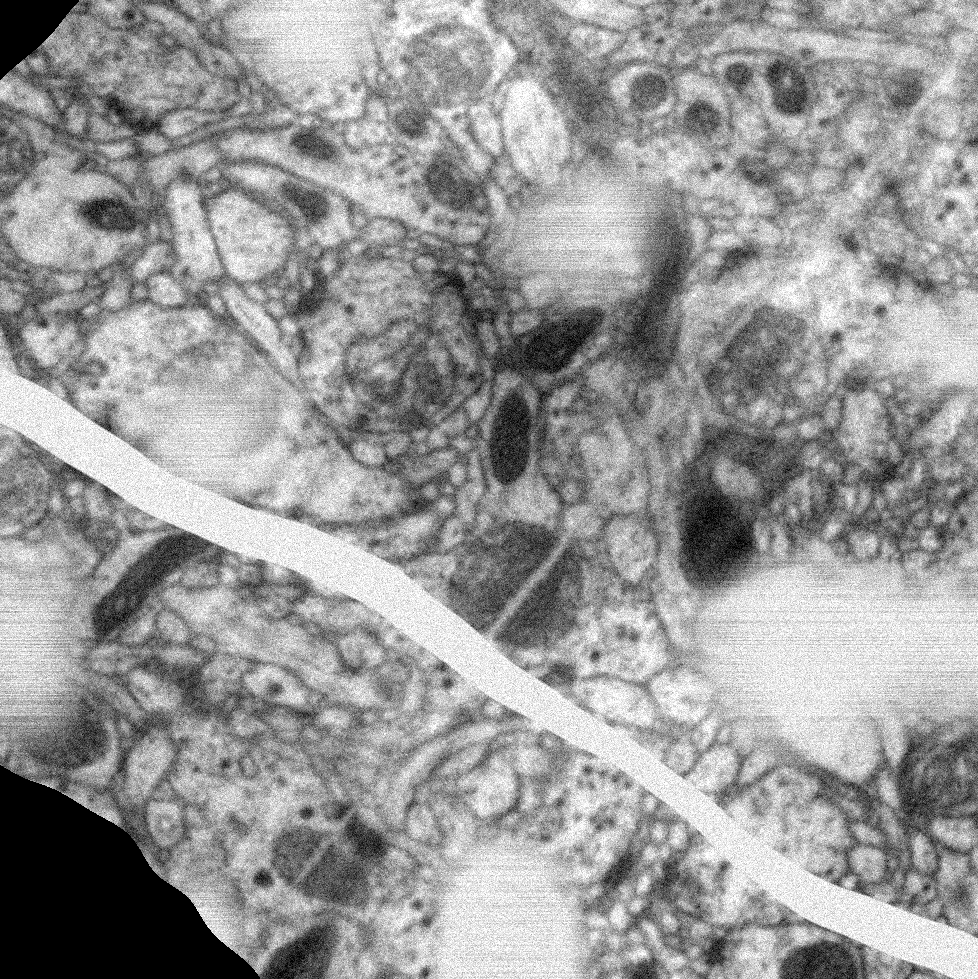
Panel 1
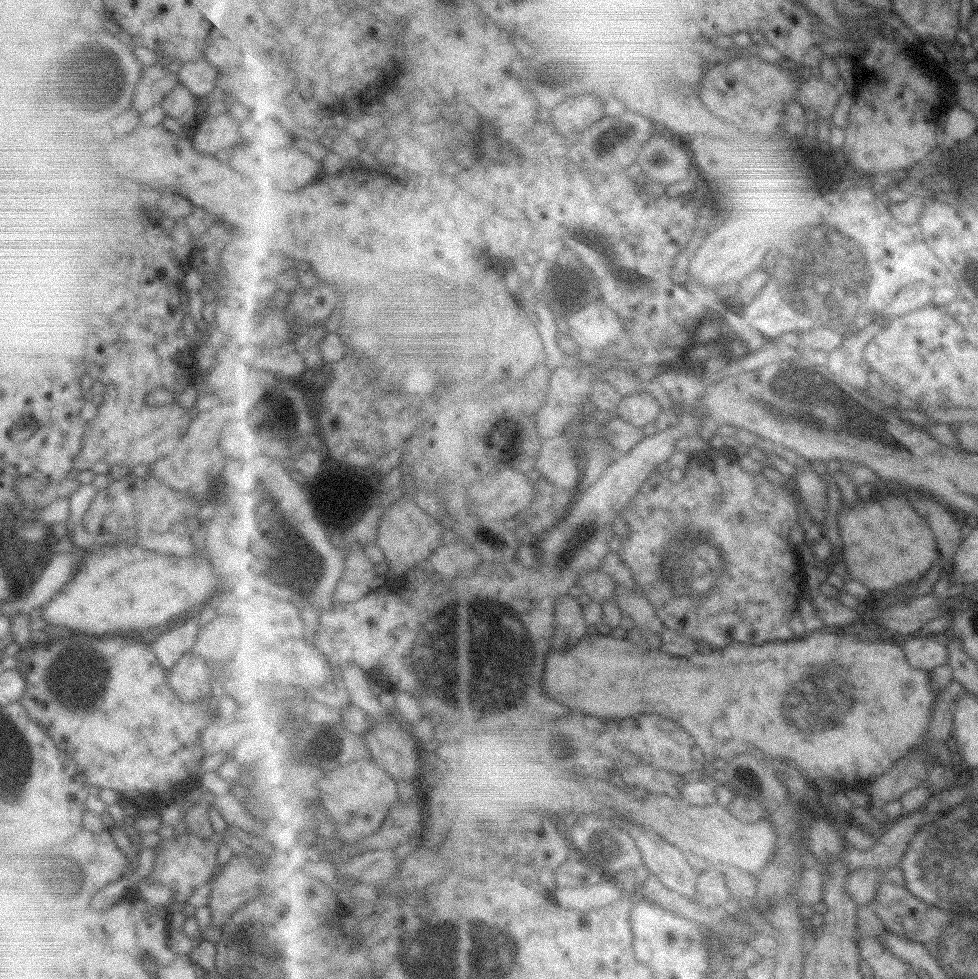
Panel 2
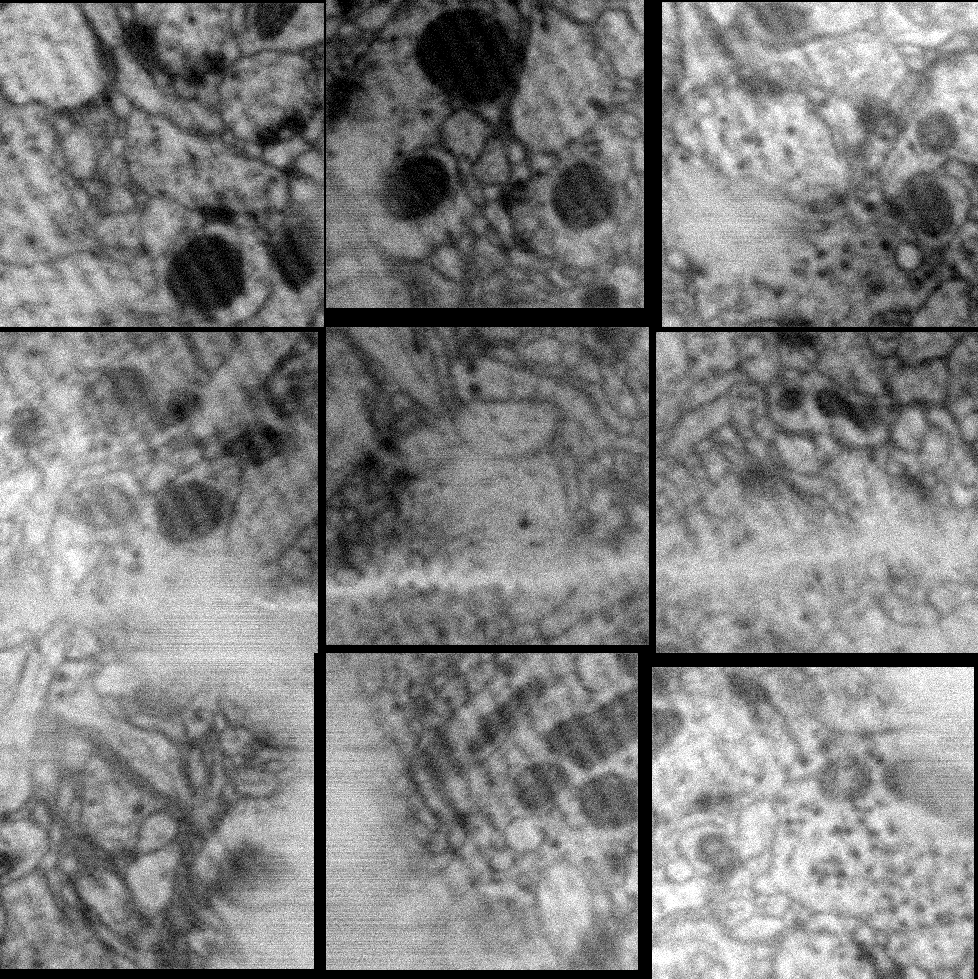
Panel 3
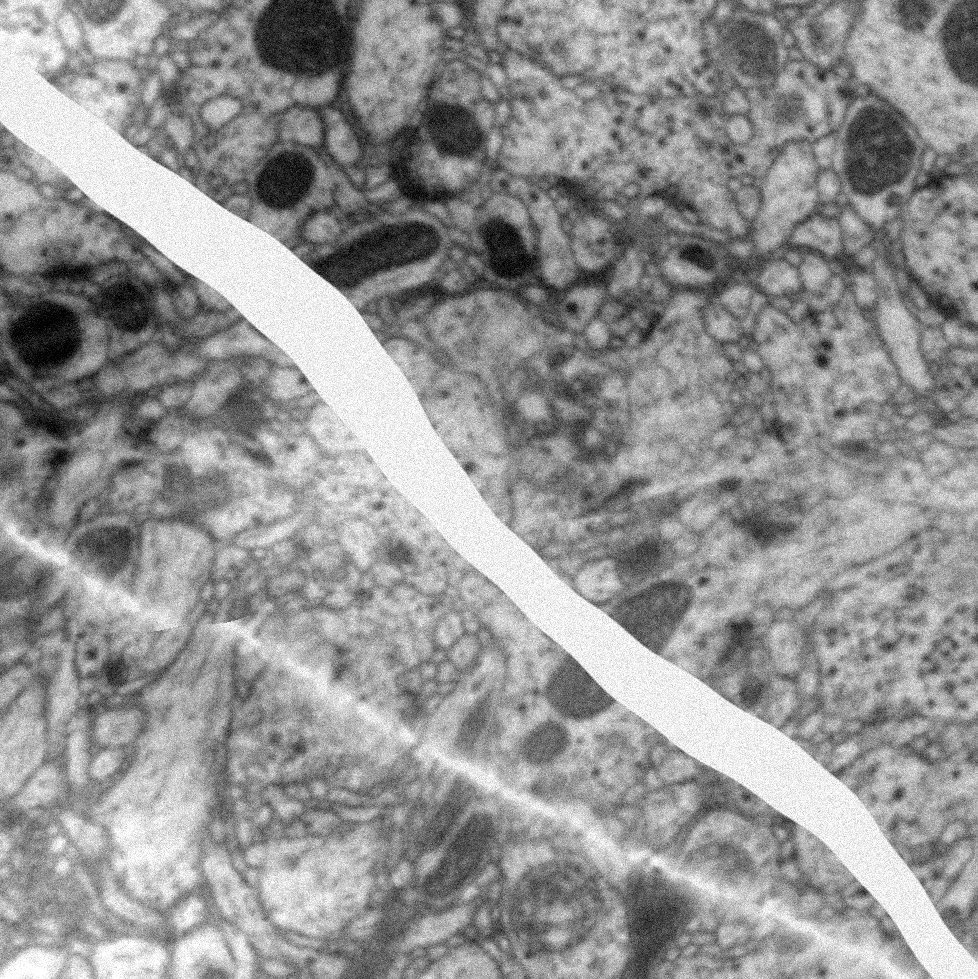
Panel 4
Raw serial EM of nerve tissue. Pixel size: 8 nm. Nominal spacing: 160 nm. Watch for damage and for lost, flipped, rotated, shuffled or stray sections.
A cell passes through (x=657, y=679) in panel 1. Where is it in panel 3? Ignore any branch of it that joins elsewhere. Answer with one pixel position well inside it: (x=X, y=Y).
(x=449, y=262)

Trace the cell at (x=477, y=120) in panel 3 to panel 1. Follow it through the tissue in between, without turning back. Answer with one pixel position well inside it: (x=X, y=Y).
(x=715, y=770)

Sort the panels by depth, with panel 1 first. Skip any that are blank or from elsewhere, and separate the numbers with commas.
1, 2, 4, 3

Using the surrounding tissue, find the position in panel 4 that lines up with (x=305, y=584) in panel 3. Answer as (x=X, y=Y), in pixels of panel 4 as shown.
(x=235, y=591)

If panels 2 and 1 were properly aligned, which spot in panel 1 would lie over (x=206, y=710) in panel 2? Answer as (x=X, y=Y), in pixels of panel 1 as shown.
(x=706, y=779)

